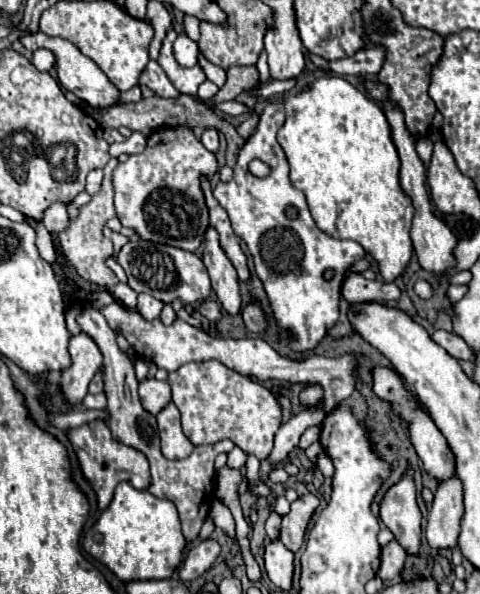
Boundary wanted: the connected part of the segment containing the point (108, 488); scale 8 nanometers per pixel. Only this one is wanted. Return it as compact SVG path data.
M96 419L96 421L90 421L90 423L84 423L80 427L72 427L66 431L74 451L76 451L76 457L78 457L78 465L80 465L80 471L82 471L82 477L90 483L90 487L94 489L96 497L98 497L98 509L104 511L114 495L114 487L120 483L120 481L126 481L130 483L132 487L136 489L148 489L150 485L150 469L148 469L148 463L146 463L146 457L140 453L140 451L134 451L132 447L112 439L112 431L108 427L106 421L102 419Z

